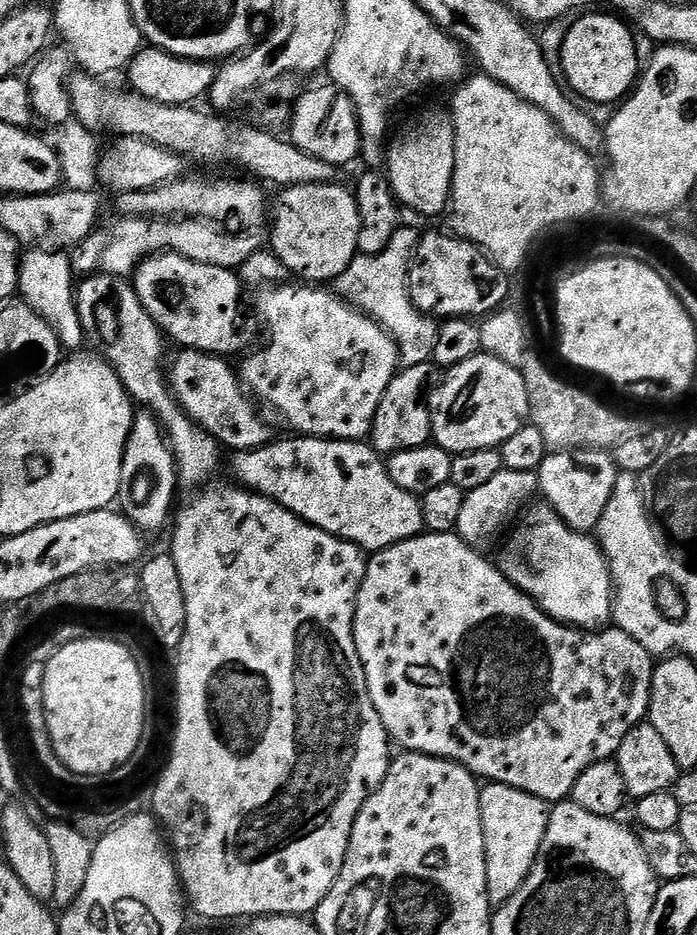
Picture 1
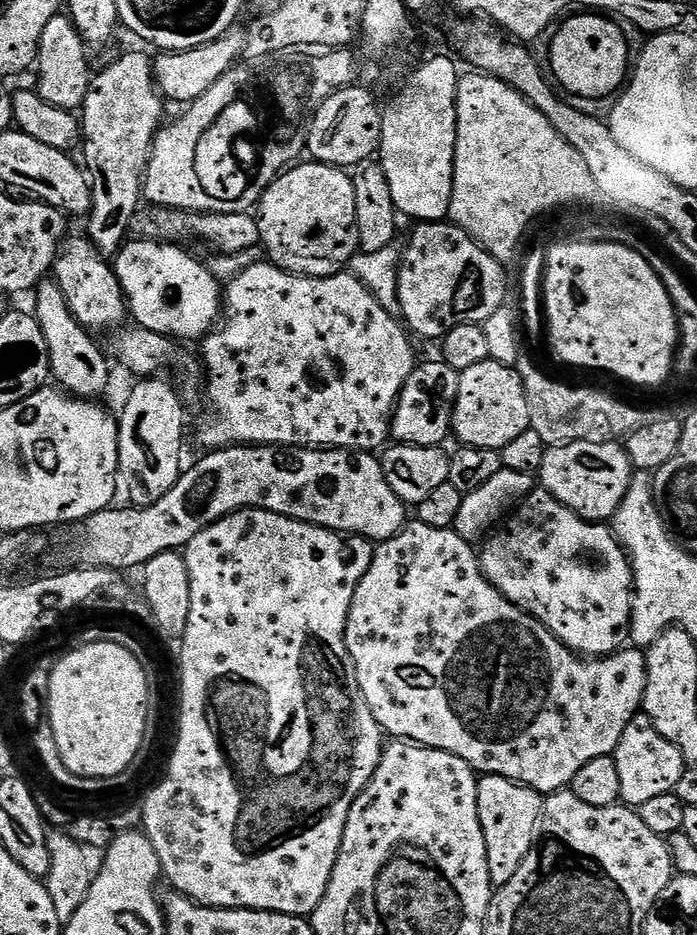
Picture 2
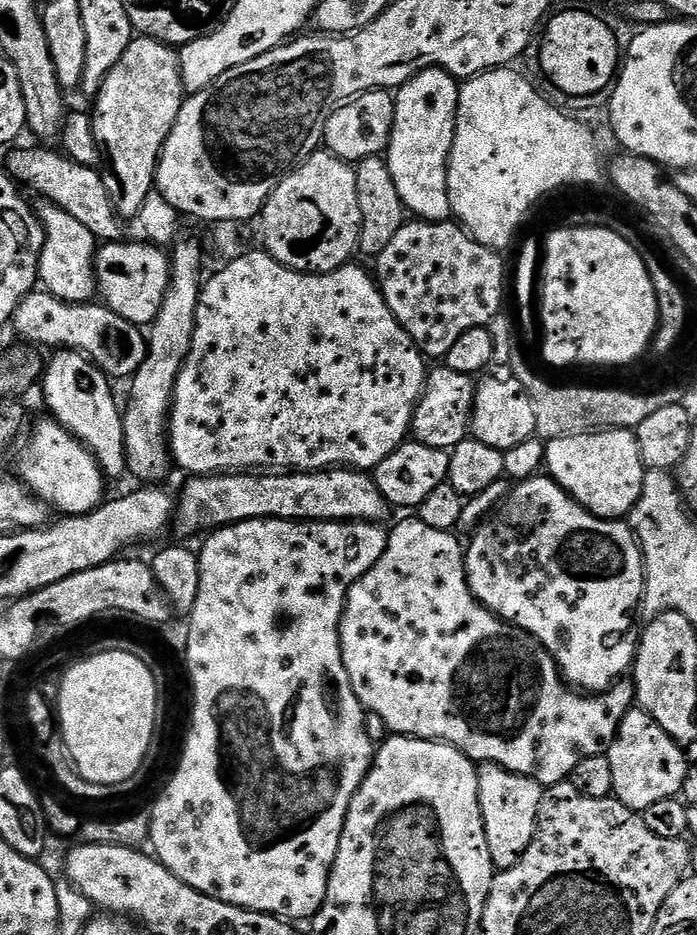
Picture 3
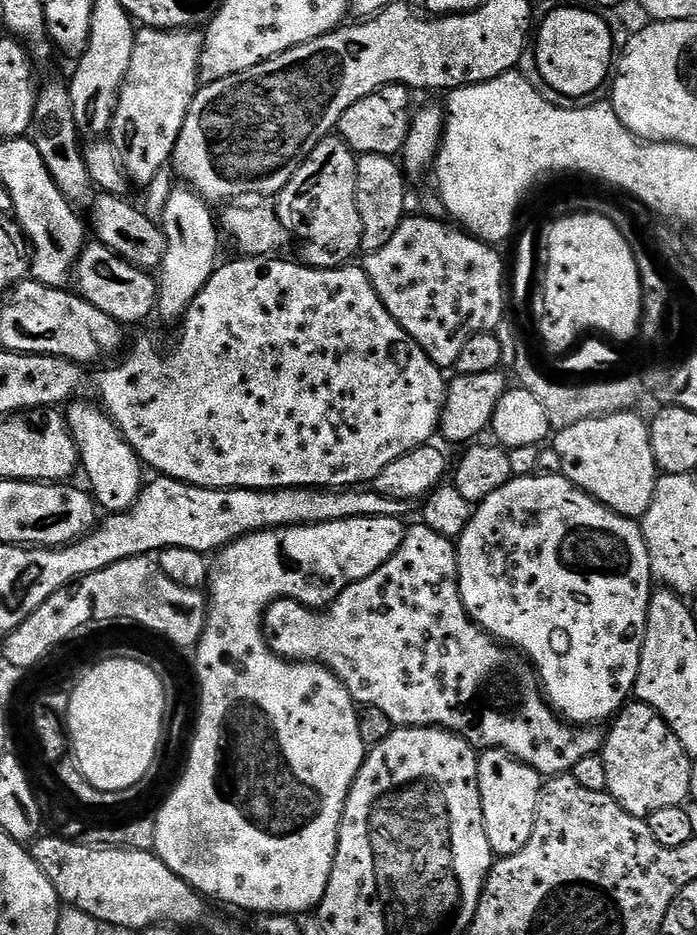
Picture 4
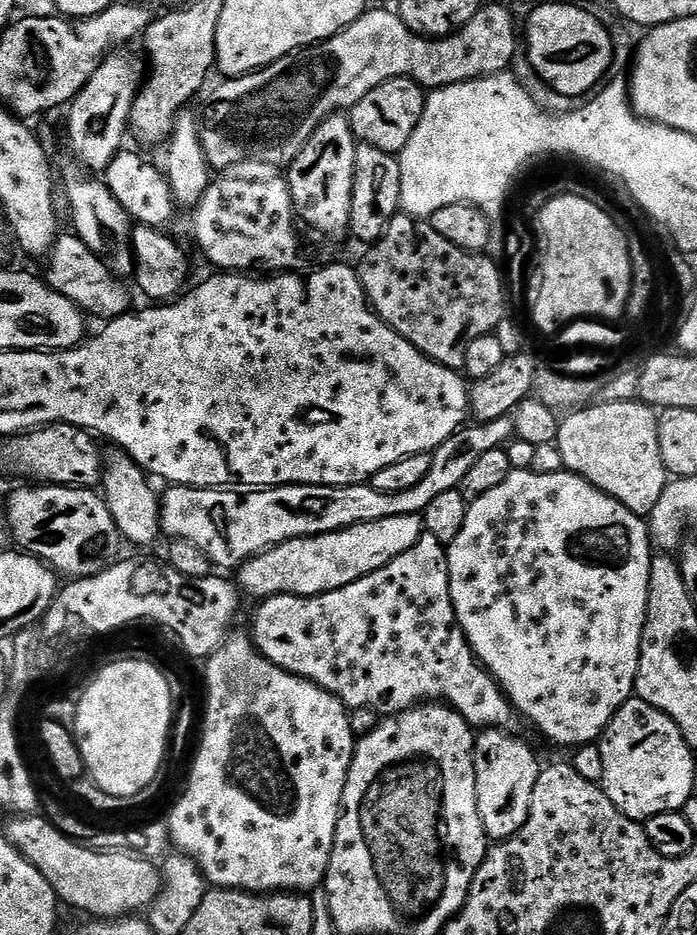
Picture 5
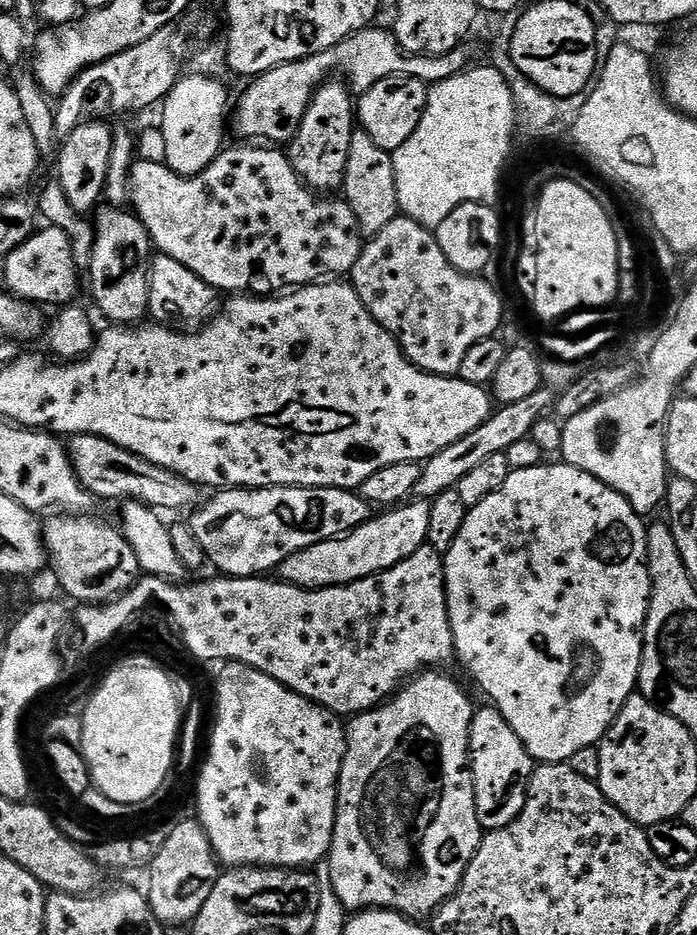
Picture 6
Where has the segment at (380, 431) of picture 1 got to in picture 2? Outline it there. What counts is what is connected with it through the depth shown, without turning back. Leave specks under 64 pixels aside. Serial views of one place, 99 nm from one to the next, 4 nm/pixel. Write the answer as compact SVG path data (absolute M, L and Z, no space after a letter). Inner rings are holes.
M435 358L436 360L428 360L417 363L416 368L410 374L410 378L406 378L406 386L402 386L400 397L396 399L396 408L392 412L392 431L390 433L391 439L397 444L405 444L406 446L430 446L431 448L441 447L445 442L444 439L449 439L452 430L452 407L456 405L458 398L458 386L460 385L460 373L454 371L449 364L444 363L443 359Z

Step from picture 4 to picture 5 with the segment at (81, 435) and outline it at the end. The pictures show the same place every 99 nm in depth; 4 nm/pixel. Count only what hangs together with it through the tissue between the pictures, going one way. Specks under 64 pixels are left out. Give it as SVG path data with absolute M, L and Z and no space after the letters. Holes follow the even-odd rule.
M113 447L112 452L105 451L104 475L102 477L102 495L104 505L110 510L114 522L118 526L121 537L138 547L144 548L156 539L161 539L160 501L158 492L152 489L153 481L143 468L131 460L127 452ZM152 483L152 484L151 484Z

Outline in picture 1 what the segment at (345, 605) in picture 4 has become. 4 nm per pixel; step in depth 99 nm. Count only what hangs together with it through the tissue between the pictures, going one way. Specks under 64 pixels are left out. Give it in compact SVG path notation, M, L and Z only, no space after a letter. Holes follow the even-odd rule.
M425 531L367 557L352 629L354 646L366 674L370 702L374 702L374 710L378 710L378 718L382 718L389 737L404 747L401 749L452 760L481 781L514 786L526 794L534 794L534 798L549 802L567 801L574 790L574 782L578 782L578 774L582 774L586 766L594 766L594 762L613 759L622 746L622 738L626 738L634 725L647 717L654 657L621 628L605 626L599 630L589 630L561 624L546 615L543 608L518 586L511 584L493 561L491 564L476 552L479 551L456 532L438 534Z

